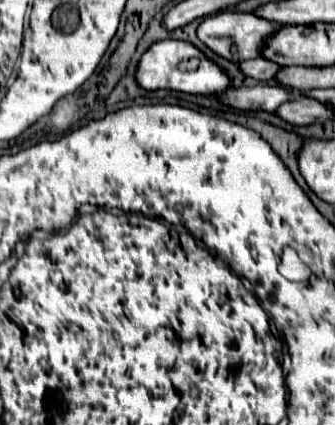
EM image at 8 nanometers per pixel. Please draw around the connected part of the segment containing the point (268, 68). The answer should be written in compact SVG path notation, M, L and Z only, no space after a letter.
M253 58L253 60L245 60L245 62L239 62L237 64L239 70L249 76L249 78L255 78L259 82L271 82L275 72L279 70L277 64L273 62L265 62L265 58Z

